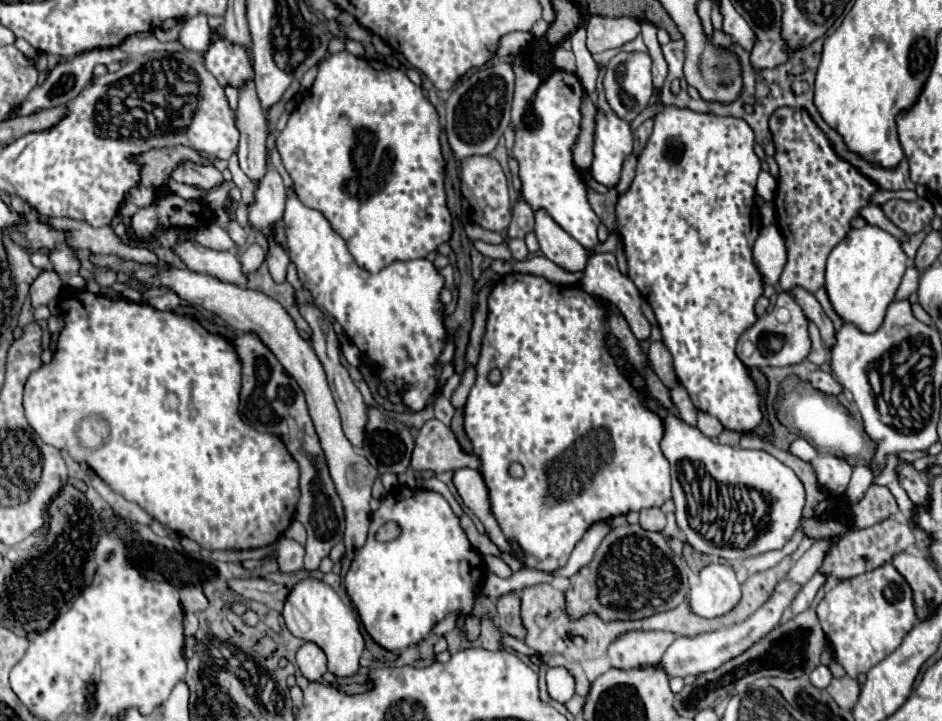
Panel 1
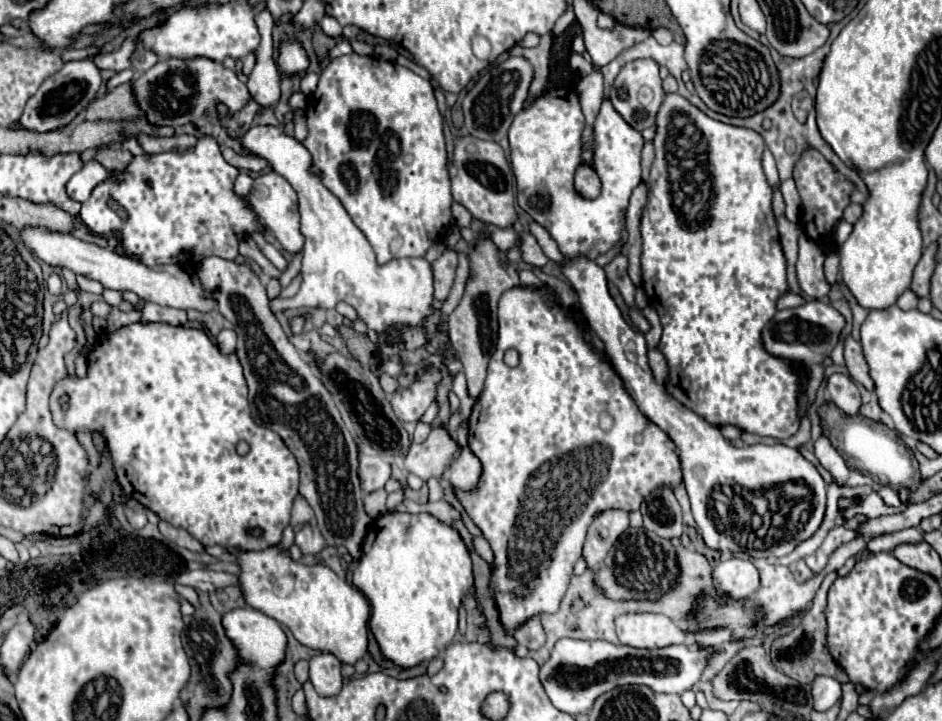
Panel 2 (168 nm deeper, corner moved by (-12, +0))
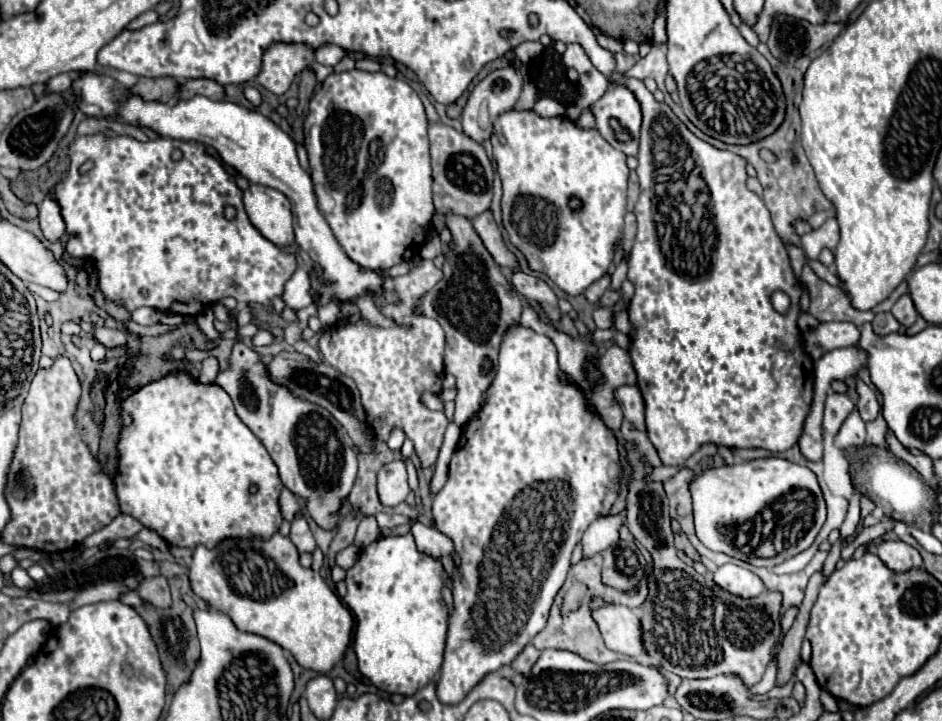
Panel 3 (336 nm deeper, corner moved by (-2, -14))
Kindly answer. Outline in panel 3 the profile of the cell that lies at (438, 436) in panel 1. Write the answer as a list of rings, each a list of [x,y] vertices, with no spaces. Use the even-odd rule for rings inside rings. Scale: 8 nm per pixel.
[[[394,460],[378,472],[378,496],[384,506],[396,506],[406,500],[408,488],[408,474],[406,464],[402,460]]]

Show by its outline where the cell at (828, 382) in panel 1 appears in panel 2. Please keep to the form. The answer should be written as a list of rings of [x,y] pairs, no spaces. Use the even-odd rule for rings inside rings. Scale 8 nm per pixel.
[[[832,374],[828,378],[828,392],[834,400],[834,404],[848,416],[858,414],[862,402],[860,402],[860,392],[856,384],[852,382],[850,376],[844,374]]]

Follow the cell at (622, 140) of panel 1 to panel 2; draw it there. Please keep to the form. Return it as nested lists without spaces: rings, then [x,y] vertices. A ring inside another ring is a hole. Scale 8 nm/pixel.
[[[570,88],[548,90],[538,96],[516,114],[508,130],[518,206],[550,232],[566,260],[576,256],[596,260],[618,244],[630,196],[641,182],[641,152],[645,143],[642,134],[628,126],[610,102],[604,102],[594,122],[592,152],[592,168],[600,178],[601,194],[596,200],[582,198],[574,190],[574,172],[582,164],[582,132],[584,114],[576,92]]]

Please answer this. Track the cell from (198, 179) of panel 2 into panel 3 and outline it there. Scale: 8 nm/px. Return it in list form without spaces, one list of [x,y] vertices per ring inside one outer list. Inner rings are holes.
[[[92,134],[92,136],[76,136],[74,144],[70,146],[70,172],[66,176],[66,180],[62,180],[60,184],[54,186],[52,196],[58,200],[60,208],[62,208],[62,216],[66,222],[66,236],[64,236],[64,246],[66,252],[74,258],[92,258],[96,262],[98,268],[98,286],[104,292],[104,296],[112,302],[118,302],[122,306],[126,306],[126,310],[136,310],[140,306],[150,306],[156,310],[164,310],[164,312],[176,312],[182,316],[196,316],[198,312],[202,312],[204,308],[208,308],[212,302],[218,302],[226,296],[234,296],[238,302],[246,302],[246,304],[270,304],[270,298],[280,296],[282,294],[282,286],[284,282],[294,274],[296,270],[296,256],[288,254],[286,250],[274,246],[272,242],[268,242],[248,220],[244,206],[242,206],[242,192],[238,190],[234,178],[224,170],[222,164],[218,164],[218,160],[214,156],[210,156],[204,148],[204,144],[198,142],[182,142],[182,160],[172,160],[172,150],[178,148],[174,146],[176,140],[172,138],[158,138],[152,142],[138,142],[130,136],[116,136],[116,138],[104,138],[102,134]],[[92,160],[94,166],[90,172],[80,174],[80,166]],[[230,204],[236,208],[236,218],[234,220],[226,220],[224,218],[224,206]],[[142,290],[148,290],[148,296],[142,296]]]

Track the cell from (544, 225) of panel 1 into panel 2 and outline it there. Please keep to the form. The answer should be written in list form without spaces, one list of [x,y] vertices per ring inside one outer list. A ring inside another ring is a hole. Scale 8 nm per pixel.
[[[574,258],[562,266],[562,272],[580,296],[580,310],[584,312],[588,326],[606,344],[606,354],[610,356],[610,362],[612,362],[616,374],[622,378],[624,388],[628,390],[628,394],[632,396],[632,400],[636,402],[640,412],[648,420],[652,420],[656,426],[660,426],[670,436],[670,440],[676,444],[676,448],[680,450],[684,486],[688,490],[688,496],[692,502],[692,514],[694,514],[694,520],[698,524],[698,530],[700,530],[704,542],[714,550],[730,550],[730,552],[744,550],[752,558],[768,558],[770,554],[772,556],[786,556],[800,542],[808,540],[820,528],[820,524],[824,520],[824,512],[826,512],[826,482],[820,476],[820,472],[816,470],[816,466],[812,462],[808,462],[796,448],[790,448],[786,444],[772,444],[772,446],[754,444],[754,446],[736,448],[720,434],[718,426],[708,424],[704,418],[700,418],[698,414],[694,414],[692,410],[682,406],[680,402],[674,402],[674,398],[670,398],[666,394],[664,386],[654,382],[654,376],[650,372],[648,358],[646,358],[648,348],[646,348],[644,334],[632,330],[632,326],[624,322],[618,306],[614,304],[614,300],[608,294],[604,270],[592,260]],[[786,482],[798,482],[800,500],[796,502],[796,506],[800,504],[800,518],[790,518],[788,520],[790,522],[788,534],[784,532],[784,538],[770,540],[772,544],[768,544],[766,548],[756,548],[754,542],[752,544],[738,542],[730,532],[720,532],[716,528],[714,520],[708,516],[708,500],[714,486],[718,486],[718,484],[720,486],[724,486],[724,484],[734,486],[736,484],[744,490],[760,490],[766,486],[776,486],[776,484],[786,484]]]

